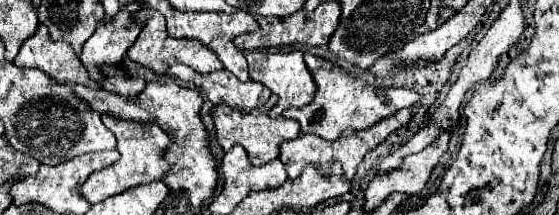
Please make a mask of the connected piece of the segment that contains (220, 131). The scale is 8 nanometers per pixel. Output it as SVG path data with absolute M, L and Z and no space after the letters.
M273 94L265 106L261 108L255 108L247 114L239 112L239 110L233 110L231 106L217 106L213 110L213 122L215 122L215 128L217 128L217 142L223 146L223 150L227 152L229 148L233 148L235 144L241 144L251 162L255 166L263 166L271 160L275 160L279 156L279 146L281 142L285 140L293 140L297 138L301 132L299 132L299 122L297 120L291 120L291 118L269 118L269 110L277 104L277 96Z

